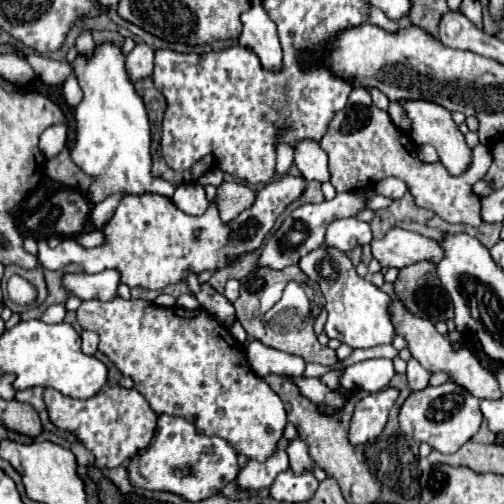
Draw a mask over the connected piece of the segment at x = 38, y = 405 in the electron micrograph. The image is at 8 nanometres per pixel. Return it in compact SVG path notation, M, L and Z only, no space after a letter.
M38 386L36 388L28 388L28 390L20 390L20 392L16 392L16 400L30 404L36 412L42 412L44 410L42 392L44 392L44 388L38 388Z

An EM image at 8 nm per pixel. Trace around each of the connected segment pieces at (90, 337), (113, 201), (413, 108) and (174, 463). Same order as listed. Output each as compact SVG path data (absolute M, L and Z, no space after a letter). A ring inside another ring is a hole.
M82 332L82 352L84 354L94 354L98 350L98 334L96 332Z
M112 194L112 196L108 196L106 200L102 200L100 204L96 204L96 206L92 208L92 212L90 212L90 222L92 222L94 228L100 230L100 228L104 228L104 226L108 224L108 220L112 218L112 212L116 210L120 198L122 198L122 194Z
M408 100L402 102L410 122L412 122L412 134L410 138L420 146L420 144L432 144L440 156L440 162L446 166L448 174L452 176L460 176L464 174L464 170L468 170L468 166L472 164L472 150L468 148L464 134L458 130L458 126L452 120L452 114L434 102L424 102L424 100Z
M160 414L150 446L134 456L126 470L130 484L136 488L150 492L172 492L188 502L198 502L218 494L226 484L230 484L240 466L236 460L236 450L224 438L200 434L196 426L182 416Z

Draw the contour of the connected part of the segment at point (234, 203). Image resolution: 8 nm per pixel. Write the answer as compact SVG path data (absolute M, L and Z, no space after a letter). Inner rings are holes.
M222 182L218 188L220 188L220 196L218 196L220 220L224 224L236 220L238 214L244 212L248 206L252 206L252 202L254 202L254 192L242 184Z

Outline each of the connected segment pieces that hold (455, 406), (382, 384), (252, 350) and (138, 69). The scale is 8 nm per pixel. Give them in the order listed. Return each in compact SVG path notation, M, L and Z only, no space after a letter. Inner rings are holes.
M446 382L436 388L428 386L420 392L412 392L406 398L404 406L400 408L398 420L400 428L414 440L426 442L442 454L452 454L478 432L482 422L482 412L480 412L480 402L472 394L456 386L454 382Z
M370 358L352 366L340 368L340 384L348 390L378 392L388 386L394 376L394 364L386 358Z
M250 340L250 346L246 348L246 358L248 358L252 372L260 378L264 378L268 374L302 376L304 368L306 368L304 358L268 348L260 340Z
M136 44L136 48L126 56L126 70L132 82L152 76L154 68L154 50L146 44Z

